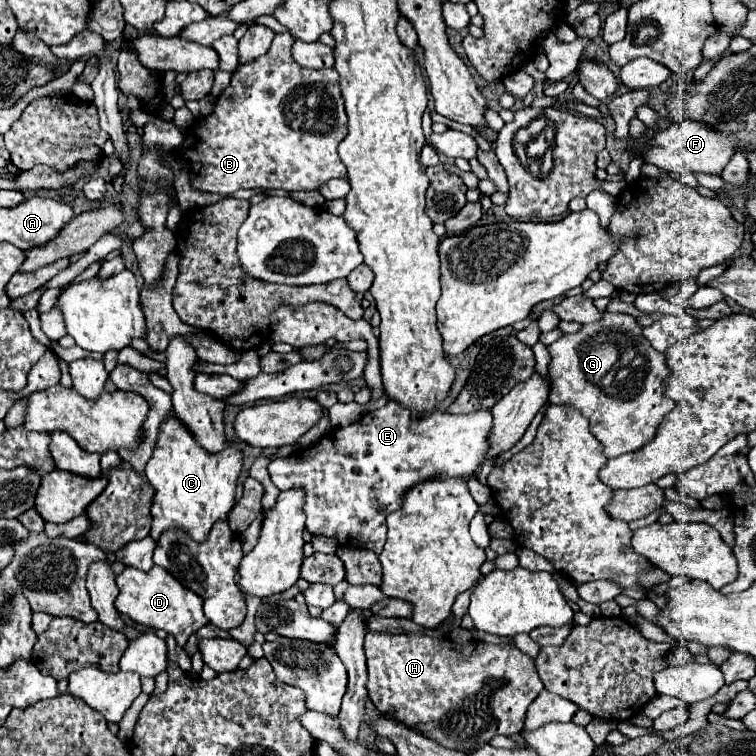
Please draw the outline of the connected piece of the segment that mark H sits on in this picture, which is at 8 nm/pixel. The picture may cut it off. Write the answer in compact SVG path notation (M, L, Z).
M368 632L364 652L368 658L368 694L374 706L406 724L418 726L426 738L436 740L438 744L442 742L446 748L454 750L478 748L496 734L518 734L526 708L544 690L534 660L512 646L494 646L476 640L456 644L448 636L432 638L422 634L398 636Z

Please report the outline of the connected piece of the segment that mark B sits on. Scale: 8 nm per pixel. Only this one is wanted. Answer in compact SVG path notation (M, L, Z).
M288 32L276 34L270 50L250 64L234 70L230 86L216 100L214 112L195 121L185 132L182 146L176 154L190 165L192 184L204 192L236 192L254 188L284 188L284 190L320 190L332 178L346 178L346 166L338 156L338 144L346 138L348 116L338 86L338 72L308 70L294 64L290 56Z

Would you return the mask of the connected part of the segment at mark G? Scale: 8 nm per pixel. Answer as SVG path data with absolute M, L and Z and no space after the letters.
M606 312L600 322L584 324L576 334L564 334L548 350L552 356L548 366L552 378L550 404L578 408L590 422L592 434L604 444L606 458L648 444L662 418L674 408L674 402L664 396L664 378L668 376L664 354L656 352L642 336L634 316Z

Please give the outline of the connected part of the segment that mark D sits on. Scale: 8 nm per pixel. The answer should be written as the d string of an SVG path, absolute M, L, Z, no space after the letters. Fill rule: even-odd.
M126 566L126 570L116 576L116 584L120 588L120 594L116 598L116 608L120 614L152 630L158 630L158 628L166 630L176 638L180 646L188 642L190 634L210 624L210 620L204 616L204 610L202 610L202 596L182 586L178 580L174 580L170 572L166 572L160 566L154 566L150 572L142 572L138 568Z

